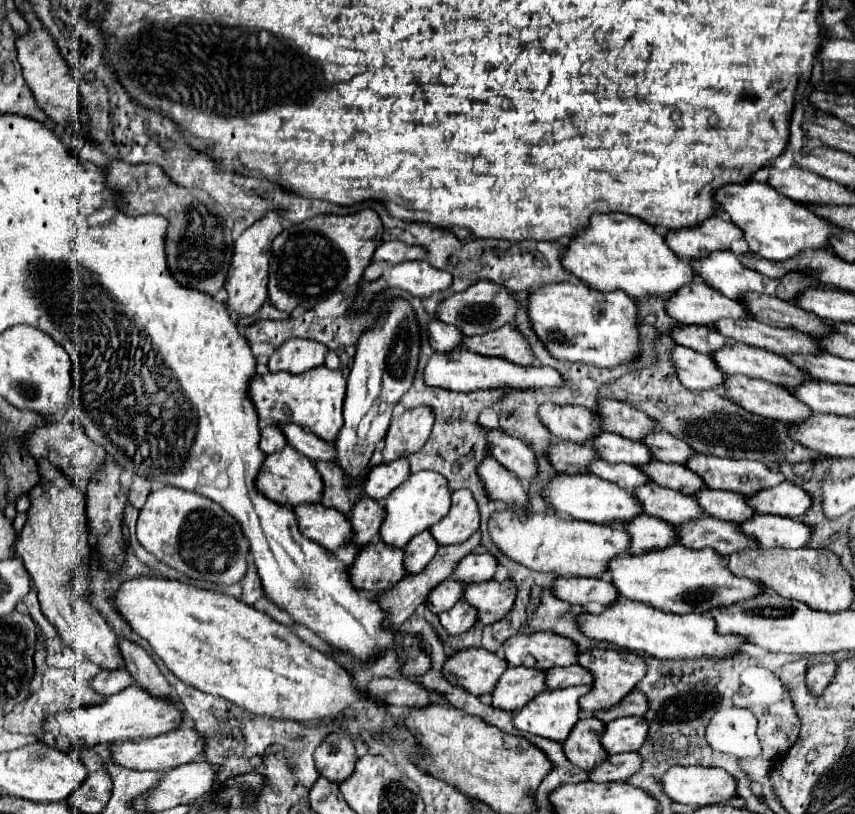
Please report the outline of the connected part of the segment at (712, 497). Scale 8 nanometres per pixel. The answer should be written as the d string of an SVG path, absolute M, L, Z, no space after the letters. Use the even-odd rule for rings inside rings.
M704 488L702 492L698 492L696 500L702 504L704 512L708 512L714 518L728 520L728 522L742 524L742 520L750 520L756 514L756 510L748 504L746 496L736 494L736 492L728 492L728 490ZM716 514L726 514L726 516L716 516Z

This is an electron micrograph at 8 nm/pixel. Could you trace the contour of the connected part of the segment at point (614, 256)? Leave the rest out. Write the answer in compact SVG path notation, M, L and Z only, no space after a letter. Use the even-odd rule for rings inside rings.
M620 212L594 216L590 228L574 236L570 242L564 254L564 268L586 282L590 288L600 292L622 290L632 298L668 298L680 288L692 284L696 278L690 262L676 256L666 244L666 238L658 234L654 226L636 216L622 216Z

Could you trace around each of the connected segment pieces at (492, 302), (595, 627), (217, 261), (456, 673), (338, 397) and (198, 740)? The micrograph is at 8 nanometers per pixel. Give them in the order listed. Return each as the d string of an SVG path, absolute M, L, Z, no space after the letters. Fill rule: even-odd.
M478 280L468 290L442 300L438 306L438 316L442 322L458 326L464 332L464 336L474 336L474 334L486 334L486 332L498 330L502 324L514 322L518 308L520 308L520 302L516 300L516 292L492 280Z
M634 600L616 602L602 614L580 614L578 624L582 626L582 632L594 640L612 642L614 646L626 648L630 652L644 652L662 660L694 662L710 658L714 662L720 662L724 658L734 658L742 654L742 646L746 644L744 636L718 634L716 622L710 616L695 612L684 615L660 612L658 608L650 608L648 604Z
M112 160L106 172L110 188L120 190L120 208L126 214L160 214L168 218L170 228L166 234L166 254L168 268L176 280L188 288L214 296L226 282L226 248L234 248L234 242L224 230L220 214L212 210L210 196L198 188L178 186L168 176L162 176L162 168L156 164L128 164L124 160Z
M466 648L450 656L446 662L446 676L452 684L482 696L494 692L494 684L498 684L506 668L506 660L498 658L494 652L486 648Z
M326 366L312 368L304 374L276 372L266 376L256 376L250 382L250 398L258 410L262 422L298 424L308 428L312 434L326 442L334 442L342 426L342 402L346 392L346 378L342 370L330 370Z
M182 726L172 732L154 738L142 738L138 742L122 742L118 746L110 746L110 758L116 764L134 770L170 770L186 762L196 762L206 756L206 736L198 732L194 726Z

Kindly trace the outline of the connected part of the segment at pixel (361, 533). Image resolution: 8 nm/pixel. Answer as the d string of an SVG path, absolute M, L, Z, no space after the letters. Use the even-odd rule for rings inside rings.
M362 496L356 508L352 510L352 524L354 532L358 532L358 544L368 544L380 530L384 522L386 510L382 504L372 500L370 496Z

